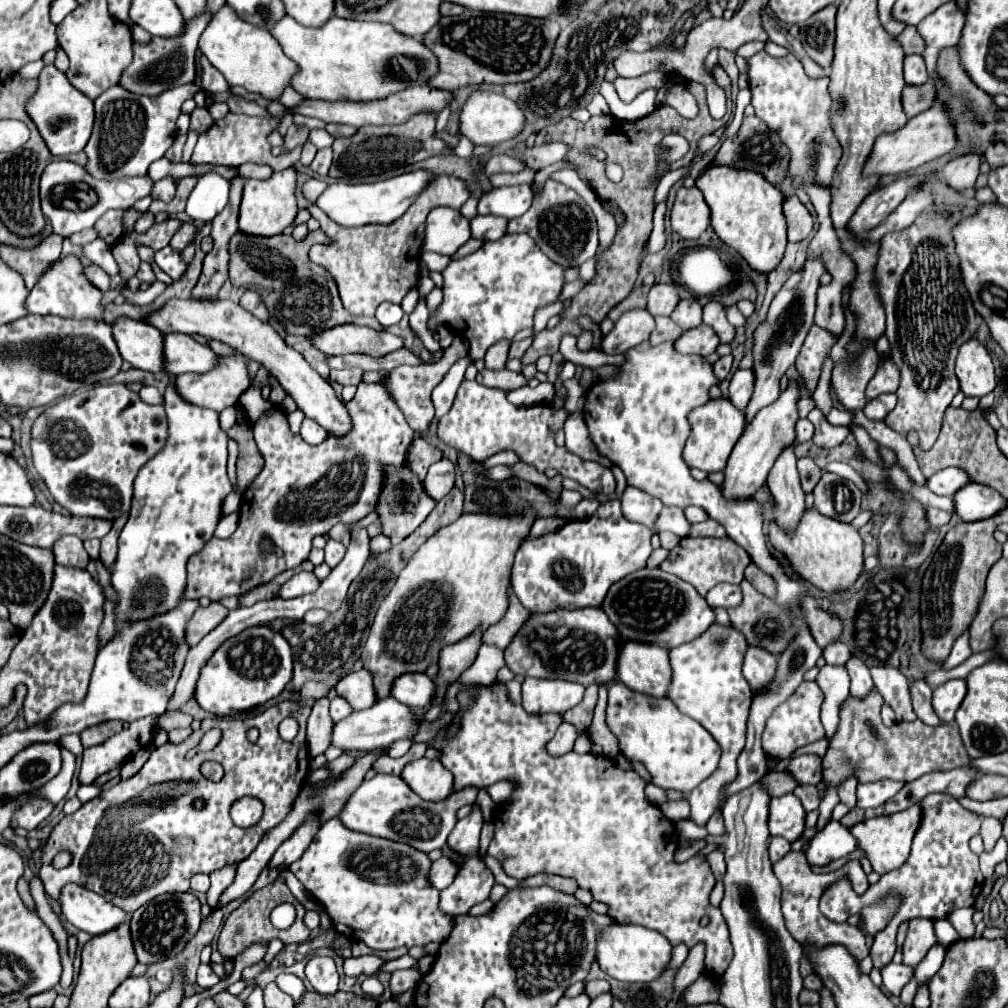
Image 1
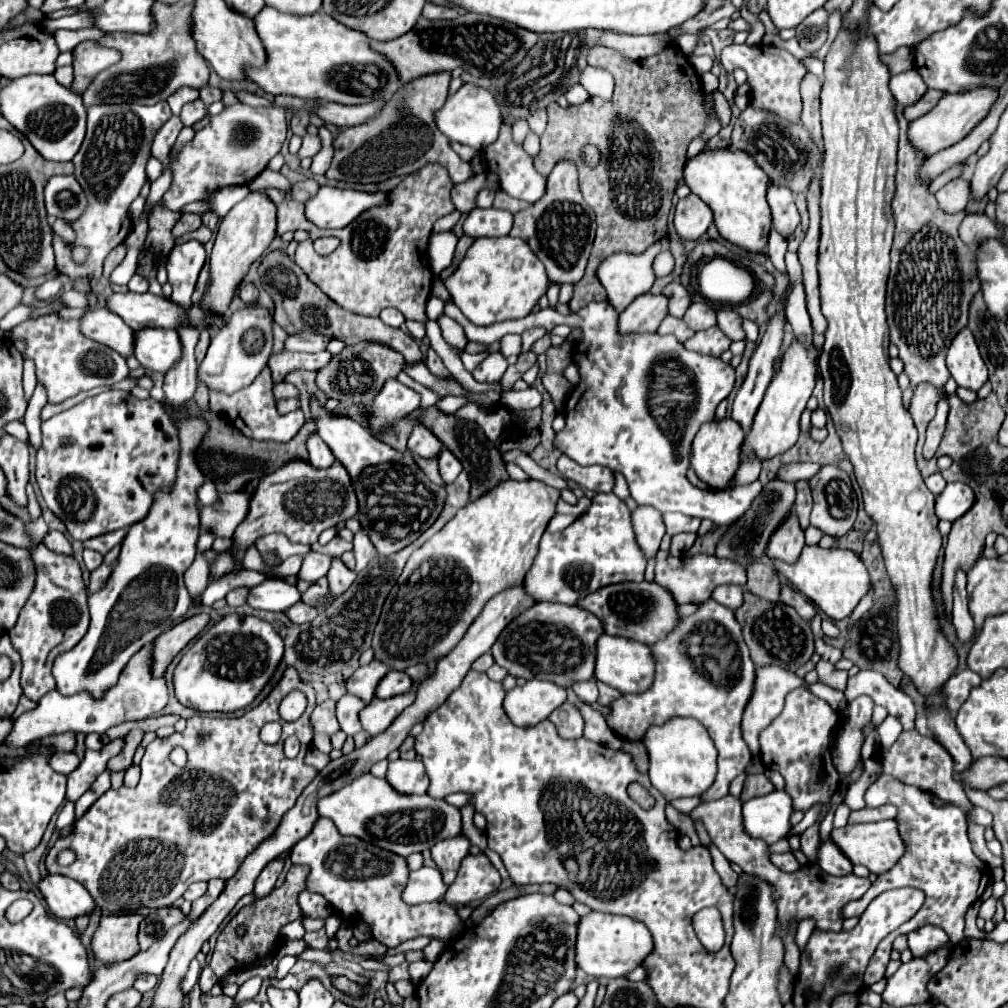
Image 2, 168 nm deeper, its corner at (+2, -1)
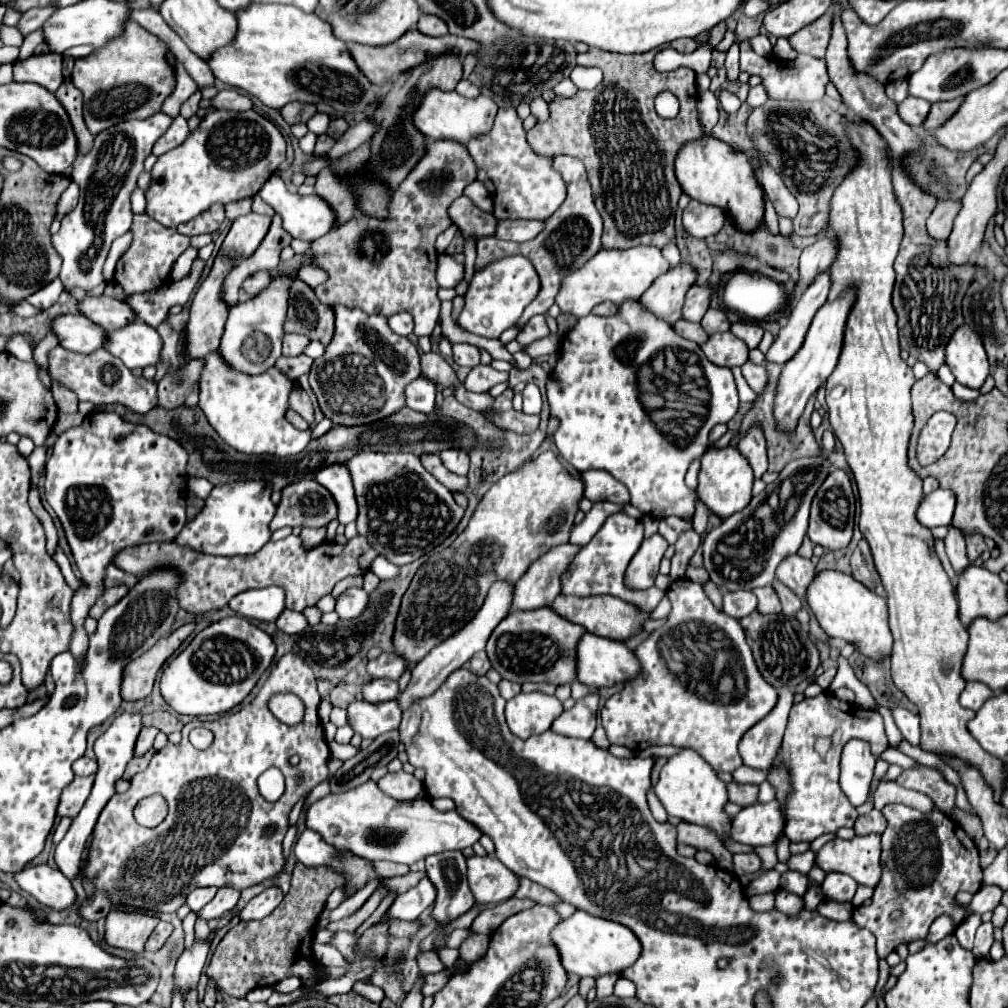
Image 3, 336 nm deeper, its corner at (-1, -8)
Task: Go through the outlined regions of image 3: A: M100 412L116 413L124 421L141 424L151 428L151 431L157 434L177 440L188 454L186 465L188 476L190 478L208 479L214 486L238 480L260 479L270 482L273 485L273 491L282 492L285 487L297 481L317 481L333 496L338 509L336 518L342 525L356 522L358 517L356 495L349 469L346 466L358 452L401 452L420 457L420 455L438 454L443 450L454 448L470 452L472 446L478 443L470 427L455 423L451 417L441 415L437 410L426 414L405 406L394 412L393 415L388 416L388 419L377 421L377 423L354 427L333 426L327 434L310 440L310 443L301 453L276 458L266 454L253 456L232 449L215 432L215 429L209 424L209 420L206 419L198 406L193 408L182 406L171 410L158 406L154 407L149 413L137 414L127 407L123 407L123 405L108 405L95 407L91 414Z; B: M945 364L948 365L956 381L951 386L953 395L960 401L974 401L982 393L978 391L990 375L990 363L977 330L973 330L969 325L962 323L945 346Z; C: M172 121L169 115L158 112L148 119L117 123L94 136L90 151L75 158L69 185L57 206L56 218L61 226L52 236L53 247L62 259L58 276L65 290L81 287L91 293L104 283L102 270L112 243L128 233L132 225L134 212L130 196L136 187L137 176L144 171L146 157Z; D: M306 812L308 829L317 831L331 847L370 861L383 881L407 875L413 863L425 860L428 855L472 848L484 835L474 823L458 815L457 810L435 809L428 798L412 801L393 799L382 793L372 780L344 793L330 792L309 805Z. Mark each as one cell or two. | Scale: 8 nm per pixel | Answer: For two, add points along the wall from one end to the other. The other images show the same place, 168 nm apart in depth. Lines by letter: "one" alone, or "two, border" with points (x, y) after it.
A: two, border (345, 464), (327, 464), (314, 475), (314, 479)
B: two, border (956, 381), (967, 386), (977, 389)
C: two, border (70, 180), (79, 188), (78, 199), (72, 209), (60, 220)
D: two, border (370, 861), (385, 859), (409, 866)

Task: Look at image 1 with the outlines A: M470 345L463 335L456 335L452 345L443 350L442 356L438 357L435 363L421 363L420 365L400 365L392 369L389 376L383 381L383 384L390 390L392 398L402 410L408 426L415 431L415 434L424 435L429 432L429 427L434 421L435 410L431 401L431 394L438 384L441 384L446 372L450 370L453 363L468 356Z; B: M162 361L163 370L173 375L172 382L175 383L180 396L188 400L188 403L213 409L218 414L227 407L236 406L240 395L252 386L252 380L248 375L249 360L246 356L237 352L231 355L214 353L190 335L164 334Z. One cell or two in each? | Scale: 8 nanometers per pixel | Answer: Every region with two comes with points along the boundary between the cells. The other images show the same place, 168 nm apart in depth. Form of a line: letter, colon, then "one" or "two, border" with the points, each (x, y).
A: one
B: two, border (219, 354), (216, 364), (211, 369), (202, 373), (190, 371), (178, 374), (173, 378)

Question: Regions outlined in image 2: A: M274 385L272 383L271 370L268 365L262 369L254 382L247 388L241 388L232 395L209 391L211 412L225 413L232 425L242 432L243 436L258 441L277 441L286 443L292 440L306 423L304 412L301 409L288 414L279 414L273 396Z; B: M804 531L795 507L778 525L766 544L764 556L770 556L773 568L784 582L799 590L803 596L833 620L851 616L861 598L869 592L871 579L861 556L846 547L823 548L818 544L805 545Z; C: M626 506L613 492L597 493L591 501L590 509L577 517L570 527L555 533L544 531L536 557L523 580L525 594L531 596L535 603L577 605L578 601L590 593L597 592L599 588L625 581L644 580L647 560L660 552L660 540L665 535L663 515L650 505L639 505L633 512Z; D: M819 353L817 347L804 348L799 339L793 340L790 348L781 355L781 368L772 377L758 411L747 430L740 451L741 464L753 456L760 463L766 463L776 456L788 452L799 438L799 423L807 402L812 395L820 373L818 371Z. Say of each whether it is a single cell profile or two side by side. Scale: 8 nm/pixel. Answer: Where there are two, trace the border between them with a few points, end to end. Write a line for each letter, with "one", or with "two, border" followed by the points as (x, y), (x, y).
A: one
B: two, border (804, 544), (795, 562), (787, 563), (778, 558), (774, 558), (771, 561)
C: two, border (631, 512), (630, 523), (635, 540), (642, 550), (642, 554), (647, 559)
D: one

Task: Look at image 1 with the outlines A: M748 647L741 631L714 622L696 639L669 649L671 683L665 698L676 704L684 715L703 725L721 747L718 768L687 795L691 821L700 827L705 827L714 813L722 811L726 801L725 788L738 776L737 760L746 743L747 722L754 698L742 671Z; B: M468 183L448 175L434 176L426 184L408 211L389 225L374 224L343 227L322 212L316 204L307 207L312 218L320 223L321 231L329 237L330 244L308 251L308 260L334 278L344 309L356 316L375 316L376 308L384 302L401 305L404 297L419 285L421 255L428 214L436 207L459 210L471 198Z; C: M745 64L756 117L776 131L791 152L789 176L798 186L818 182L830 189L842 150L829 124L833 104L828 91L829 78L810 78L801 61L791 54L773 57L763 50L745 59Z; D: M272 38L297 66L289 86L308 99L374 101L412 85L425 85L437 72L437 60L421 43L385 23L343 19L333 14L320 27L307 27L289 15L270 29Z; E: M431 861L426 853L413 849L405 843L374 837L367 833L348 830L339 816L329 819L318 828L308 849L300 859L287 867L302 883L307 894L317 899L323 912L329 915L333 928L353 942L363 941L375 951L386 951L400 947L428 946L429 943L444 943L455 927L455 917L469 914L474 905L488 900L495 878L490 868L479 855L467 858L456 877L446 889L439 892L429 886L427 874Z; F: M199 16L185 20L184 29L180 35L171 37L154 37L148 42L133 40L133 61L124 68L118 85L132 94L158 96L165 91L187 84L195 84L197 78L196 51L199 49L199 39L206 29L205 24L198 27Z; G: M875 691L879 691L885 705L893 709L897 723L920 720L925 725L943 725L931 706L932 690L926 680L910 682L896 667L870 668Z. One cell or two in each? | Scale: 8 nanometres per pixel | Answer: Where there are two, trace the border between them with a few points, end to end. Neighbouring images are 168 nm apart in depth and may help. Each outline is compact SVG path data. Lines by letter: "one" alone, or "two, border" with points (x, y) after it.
A: one
B: one
C: one
D: one
E: two, border (439, 892), (438, 906), (454, 918)
F: one
G: two, border (911, 682), (909, 685), (910, 700), (917, 718)

